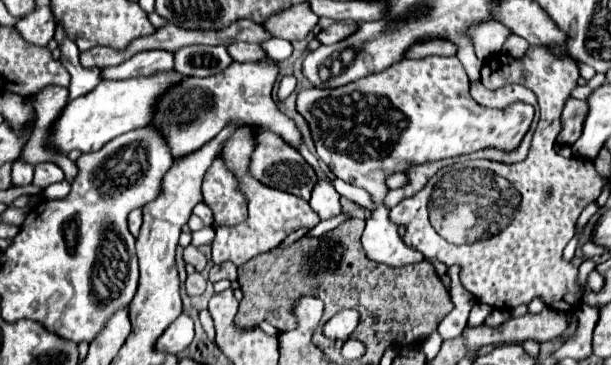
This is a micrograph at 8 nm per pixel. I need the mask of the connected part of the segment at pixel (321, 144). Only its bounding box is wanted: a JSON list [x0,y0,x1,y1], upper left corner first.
[296,56,534,266]

